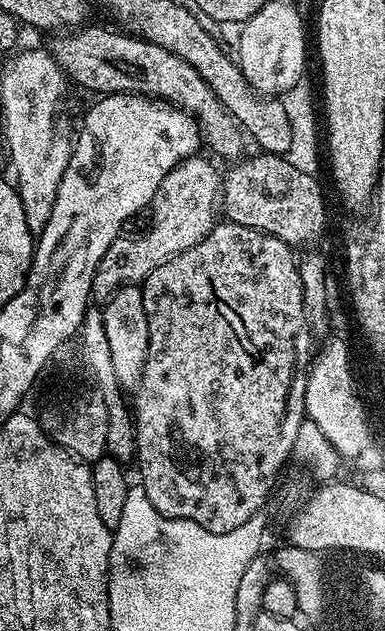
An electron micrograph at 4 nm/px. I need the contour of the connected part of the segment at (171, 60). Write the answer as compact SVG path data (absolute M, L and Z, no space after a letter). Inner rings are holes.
M84 25L70 32L60 33L49 45L53 60L72 83L92 90L95 96L109 94L143 94L183 110L199 125L199 133L205 146L219 158L239 160L244 157L245 131L217 100L217 96L201 80L197 68L193 68L181 56L169 52L143 38L134 37L118 29L106 30L103 26Z

